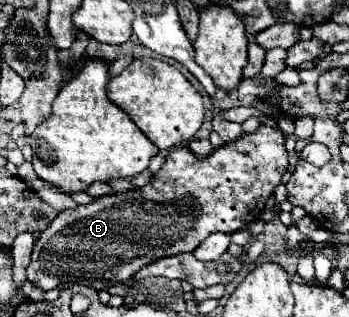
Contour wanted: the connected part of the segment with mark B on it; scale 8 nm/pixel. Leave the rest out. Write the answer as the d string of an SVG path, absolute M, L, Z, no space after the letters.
M260 125L254 133L242 133L238 139L224 143L206 157L194 155L186 145L176 147L166 155L162 169L148 185L124 191L120 195L92 197L92 203L88 205L60 211L36 239L26 277L44 291L56 289L56 285L80 277L126 283L142 267L162 257L194 251L212 233L232 235L234 231L256 221L266 207L266 199L280 185L286 167L288 153L284 149L284 135L268 125Z

